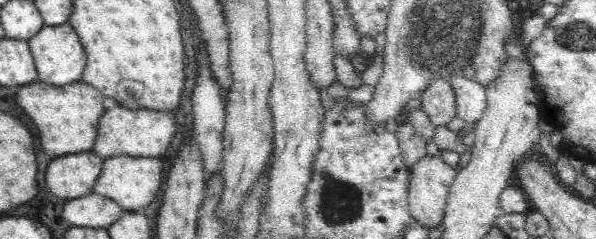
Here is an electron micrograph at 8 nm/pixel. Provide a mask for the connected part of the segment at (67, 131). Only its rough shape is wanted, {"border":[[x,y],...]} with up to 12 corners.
{"border":[[36,80],[16,102],[50,156],[92,151],[104,97]]}

